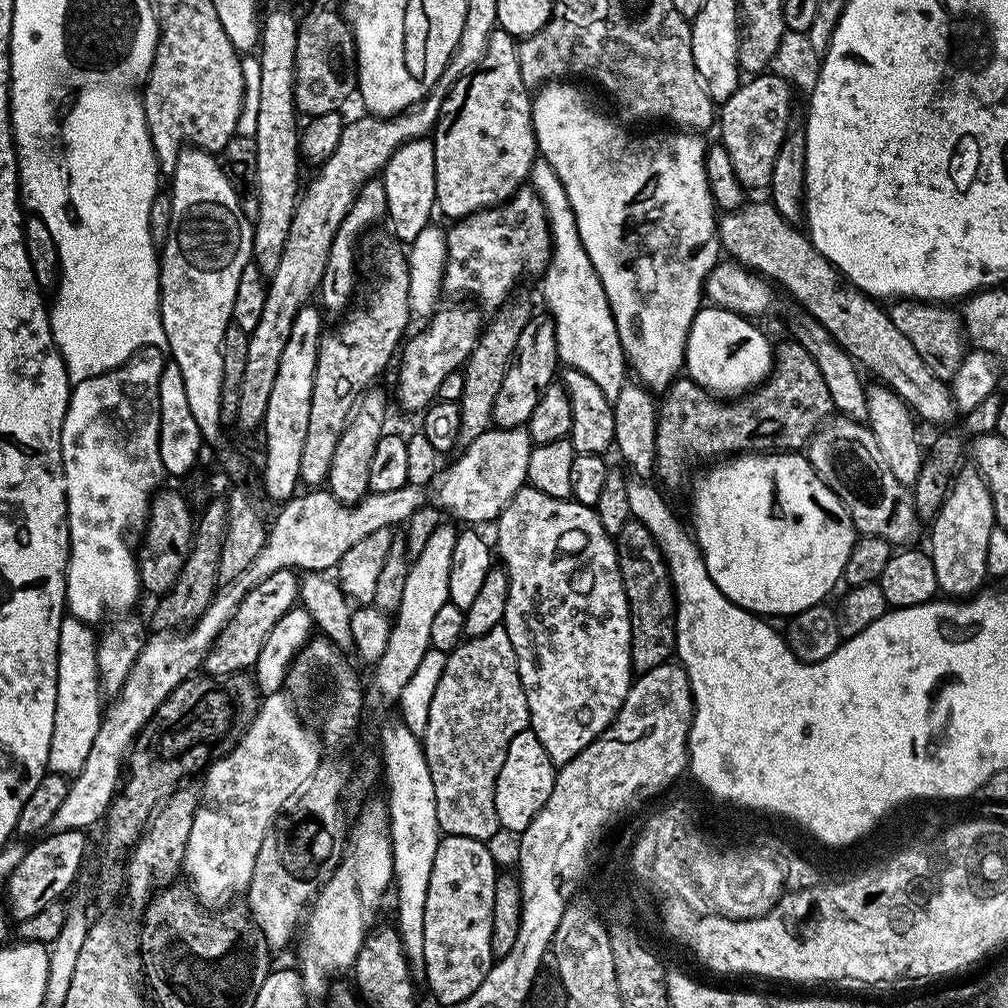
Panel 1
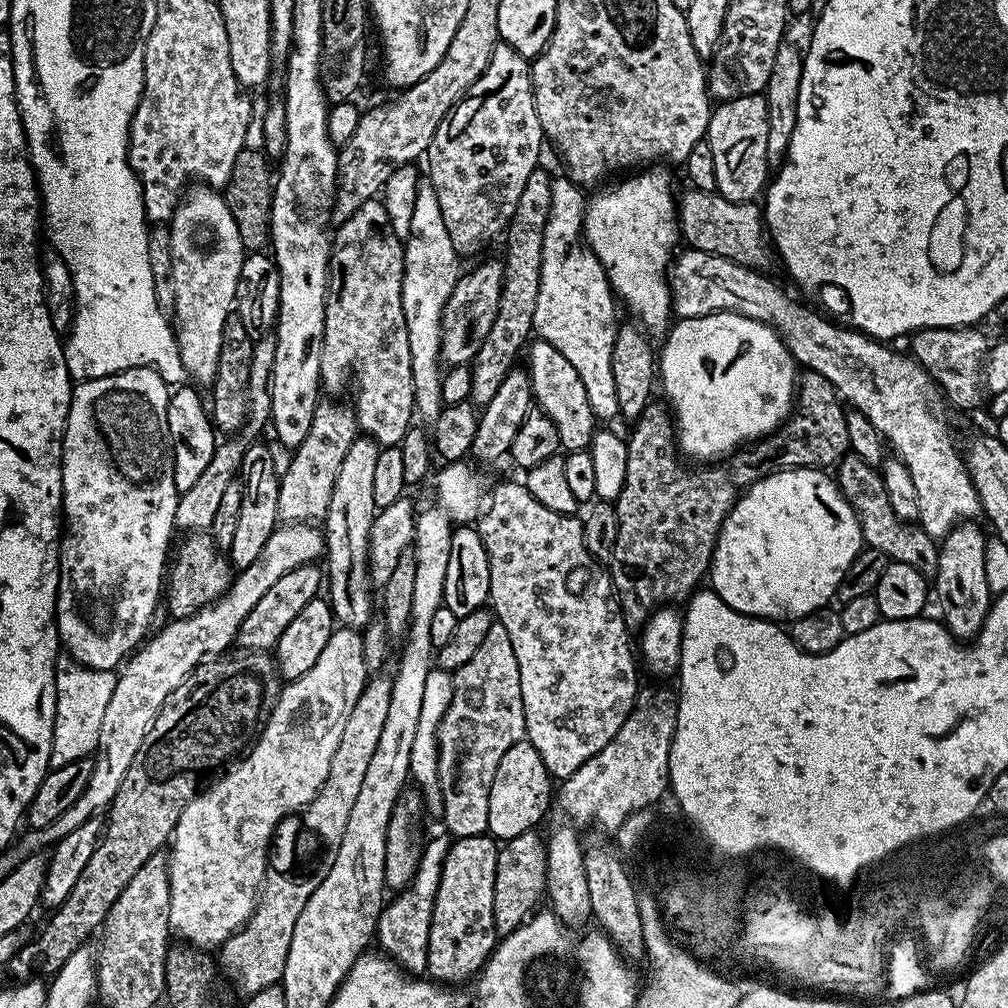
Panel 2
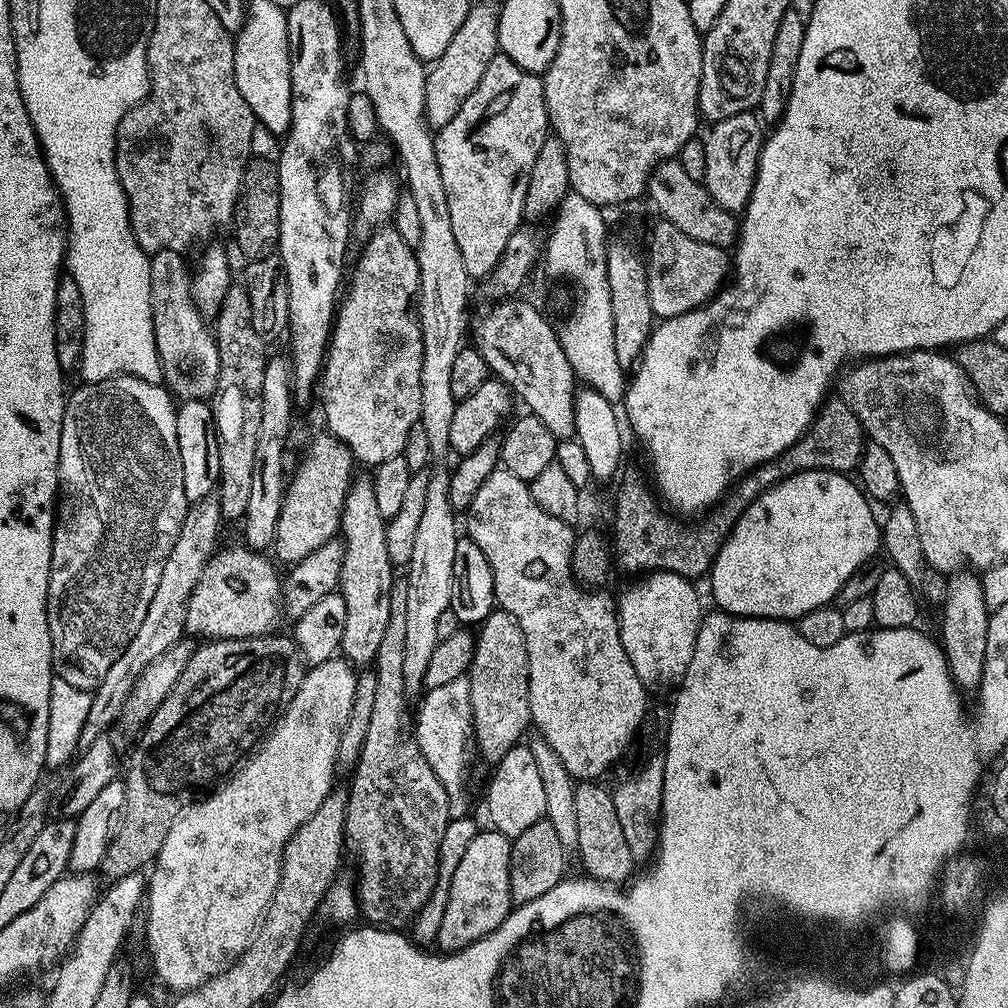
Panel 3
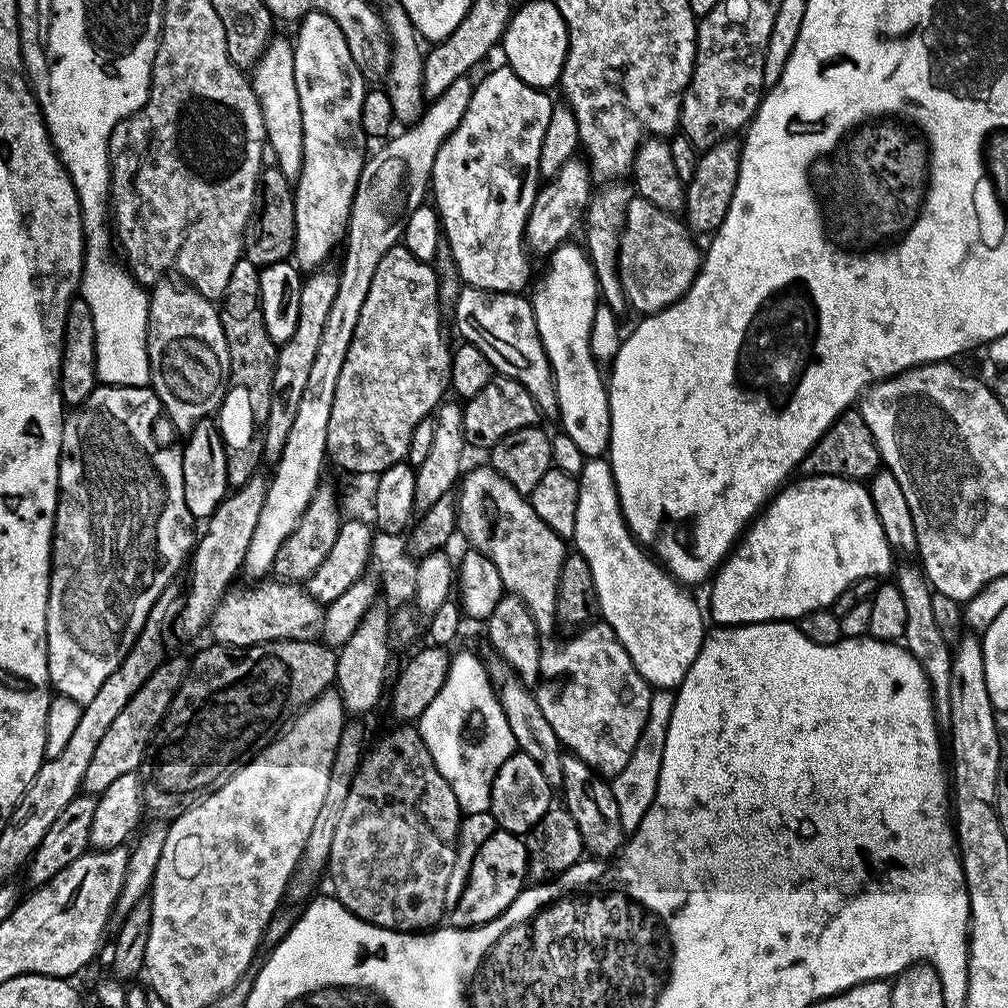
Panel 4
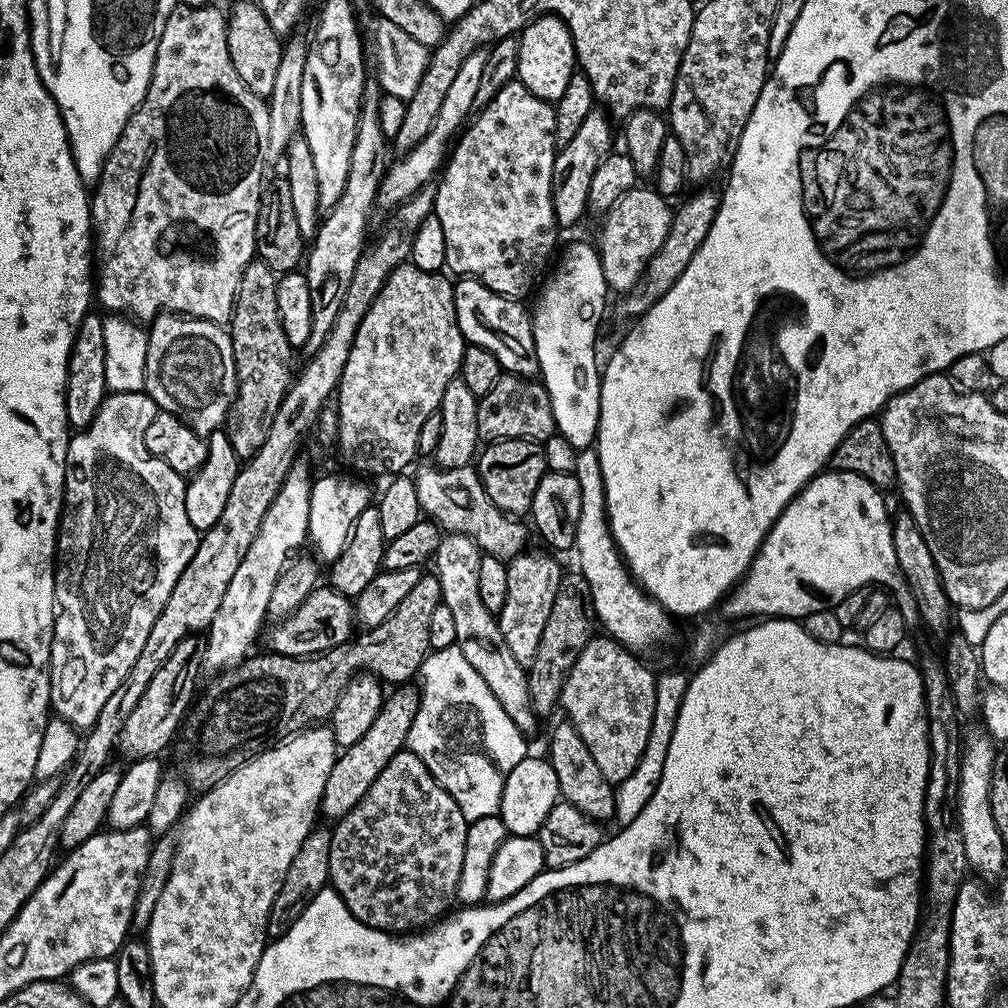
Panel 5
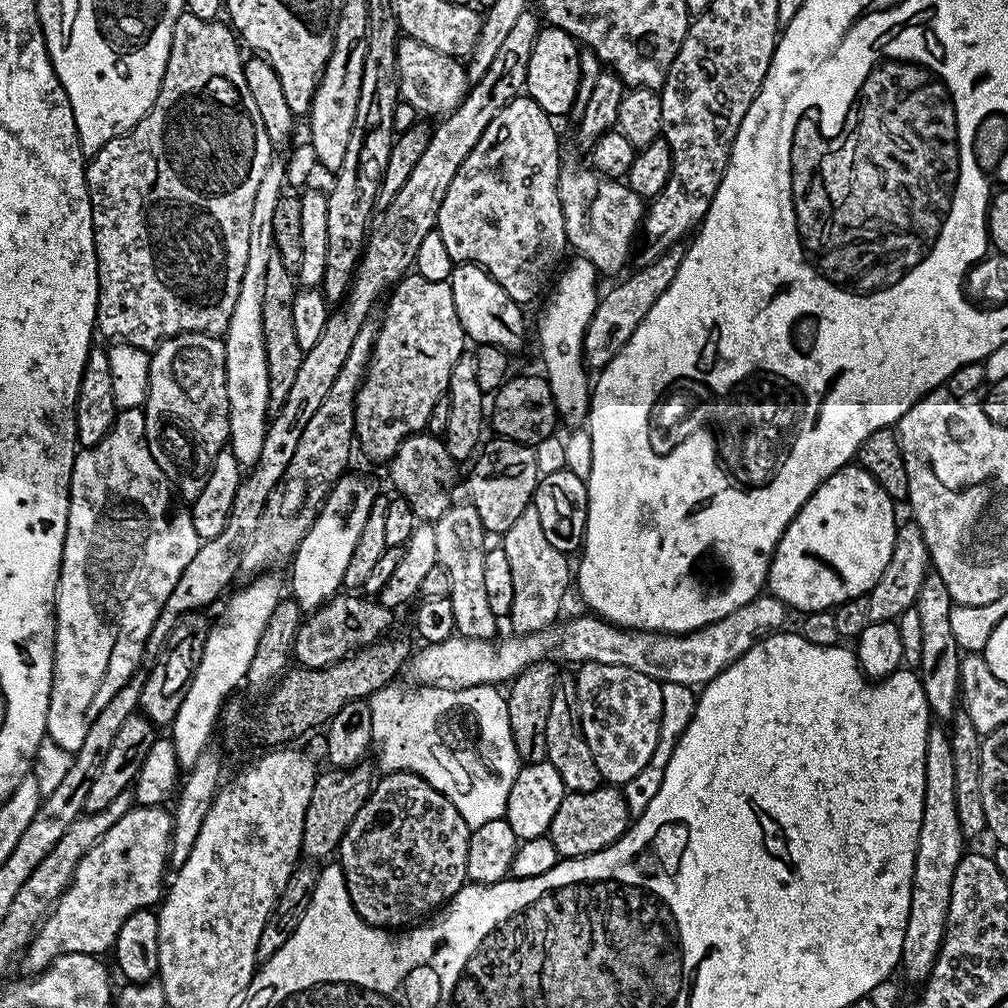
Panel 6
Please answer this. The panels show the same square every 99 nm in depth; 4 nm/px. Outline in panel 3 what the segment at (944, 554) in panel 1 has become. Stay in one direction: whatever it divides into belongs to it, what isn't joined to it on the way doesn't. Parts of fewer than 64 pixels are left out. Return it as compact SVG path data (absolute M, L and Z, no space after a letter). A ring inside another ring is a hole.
M965 570L948 576L946 602L942 605L942 612L944 625L940 628L938 643L944 649L948 672L961 693L967 694L975 688L977 691L984 683L990 610L986 606L981 577L975 571Z

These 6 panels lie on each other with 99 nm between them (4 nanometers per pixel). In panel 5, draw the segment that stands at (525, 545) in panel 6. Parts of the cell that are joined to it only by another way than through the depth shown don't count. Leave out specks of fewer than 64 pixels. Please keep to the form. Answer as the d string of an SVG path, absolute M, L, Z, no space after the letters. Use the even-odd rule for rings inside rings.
M525 550L507 561L506 602L498 613L502 638L506 638L506 646L510 646L514 658L518 658L525 670L530 662L534 662L538 641L542 639L542 630L546 630L546 618L550 618L550 610L554 607L554 594L558 594L558 582L562 575L562 567L555 560L557 557L544 552Z

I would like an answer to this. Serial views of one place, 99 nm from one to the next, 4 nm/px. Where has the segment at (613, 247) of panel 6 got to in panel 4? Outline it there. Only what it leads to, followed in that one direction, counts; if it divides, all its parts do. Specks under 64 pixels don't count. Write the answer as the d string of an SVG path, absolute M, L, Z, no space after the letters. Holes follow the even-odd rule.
M634 198L626 210L626 222L620 233L620 281L622 290L628 299L628 307L634 313L651 314L660 312L666 306L678 302L690 290L694 278L700 272L702 263L702 248L691 240L689 229L683 223L680 224L675 215L662 211L654 202Z

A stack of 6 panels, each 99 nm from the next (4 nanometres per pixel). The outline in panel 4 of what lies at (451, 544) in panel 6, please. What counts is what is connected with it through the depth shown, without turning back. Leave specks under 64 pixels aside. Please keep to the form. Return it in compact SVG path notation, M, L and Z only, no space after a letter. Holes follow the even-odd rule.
M494 662L488 664L488 674L492 678L496 697L506 714L506 722L510 722L510 734L514 734L517 749L530 754L530 758L538 762L538 770L542 770L542 775L548 784L559 786L562 782L562 758L565 753L562 751L558 734L554 734L550 722L546 722L546 717L542 714L542 706L538 706L529 685L525 684L515 672L499 663L496 664Z

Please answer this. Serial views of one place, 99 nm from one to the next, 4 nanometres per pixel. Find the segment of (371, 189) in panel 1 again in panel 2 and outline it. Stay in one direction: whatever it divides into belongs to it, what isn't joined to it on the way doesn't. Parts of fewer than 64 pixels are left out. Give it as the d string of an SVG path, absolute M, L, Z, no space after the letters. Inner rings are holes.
M377 198L362 202L350 218L346 218L344 224L335 229L332 237L332 256L328 260L328 297L326 298L326 322L324 323L324 341L320 351L320 379L323 387L328 388L329 393L340 394L351 378L356 383L356 400L354 407L356 410L356 423L361 433L367 434L381 446L396 446L403 436L413 427L414 413L416 412L416 399L414 398L414 374L410 366L410 334L406 330L406 314L402 310L402 280L404 278L404 246L405 241L394 234L394 226L390 226L390 214L386 214L386 206L383 199Z

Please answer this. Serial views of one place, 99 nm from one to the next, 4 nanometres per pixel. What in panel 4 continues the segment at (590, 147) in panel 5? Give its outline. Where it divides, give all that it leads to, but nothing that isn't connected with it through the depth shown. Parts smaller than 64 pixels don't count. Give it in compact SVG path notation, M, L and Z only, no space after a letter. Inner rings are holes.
M574 158L558 170L558 174L547 177L536 190L534 206L530 206L528 221L524 227L524 242L527 251L533 257L547 258L559 244L569 243L572 231L584 219L584 211L588 208L588 199L594 191L594 177L585 161Z

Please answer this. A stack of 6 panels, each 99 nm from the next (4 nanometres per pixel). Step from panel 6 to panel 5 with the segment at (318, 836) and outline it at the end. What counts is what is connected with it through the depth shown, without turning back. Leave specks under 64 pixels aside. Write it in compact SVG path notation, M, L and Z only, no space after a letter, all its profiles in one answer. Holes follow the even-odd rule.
M396 686L385 695L384 704L378 710L378 718L374 718L370 730L366 730L366 734L362 734L362 738L358 738L354 746L343 749L337 755L330 770L330 778L326 778L326 786L322 790L320 799L319 815L323 819L325 816L329 822L335 822L350 814L350 810L354 810L354 806L362 802L366 790L374 786L374 778L378 778L378 774L386 770L390 758L405 751L410 726L414 722L414 714L418 712L419 705L420 693L412 686Z

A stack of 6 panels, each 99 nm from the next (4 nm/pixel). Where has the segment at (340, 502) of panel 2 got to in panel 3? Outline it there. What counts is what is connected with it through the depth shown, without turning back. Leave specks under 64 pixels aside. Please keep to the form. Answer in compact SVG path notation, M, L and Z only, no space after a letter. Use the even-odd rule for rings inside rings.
M357 475L348 487L340 519L339 535L344 542L339 593L346 602L346 626L342 626L340 652L353 666L368 666L378 654L390 615L390 592L394 565L386 550L386 518L378 514L371 475Z

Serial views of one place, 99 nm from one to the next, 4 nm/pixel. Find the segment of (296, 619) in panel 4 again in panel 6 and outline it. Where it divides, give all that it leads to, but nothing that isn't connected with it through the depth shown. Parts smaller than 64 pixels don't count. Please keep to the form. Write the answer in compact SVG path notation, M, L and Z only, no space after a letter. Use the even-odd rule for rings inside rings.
M337 594L327 604L309 611L301 619L292 647L295 659L305 668L325 668L345 660L353 652L359 652L381 639L392 624L392 616L393 609L382 606L379 599L365 598L360 594Z

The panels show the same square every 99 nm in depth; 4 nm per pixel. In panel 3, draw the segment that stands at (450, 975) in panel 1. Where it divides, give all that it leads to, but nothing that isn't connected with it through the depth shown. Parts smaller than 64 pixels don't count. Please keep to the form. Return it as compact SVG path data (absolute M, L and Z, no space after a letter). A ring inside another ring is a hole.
M495 830L477 831L474 842L466 846L466 854L462 862L458 862L458 870L454 870L454 882L450 882L450 899L446 902L446 915L442 918L442 926L436 935L436 944L445 953L461 952L466 946L478 942L486 934L493 932L507 918L514 905L510 894L510 854L512 840Z

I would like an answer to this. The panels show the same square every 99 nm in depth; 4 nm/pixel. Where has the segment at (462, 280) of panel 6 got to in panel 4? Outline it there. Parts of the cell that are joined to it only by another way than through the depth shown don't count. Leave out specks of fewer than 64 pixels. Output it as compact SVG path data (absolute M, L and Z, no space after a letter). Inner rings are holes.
M464 286L451 308L456 315L459 339L465 344L478 346L478 350L490 358L493 369L499 375L522 382L545 417L559 417L556 379L552 377L552 368L548 365L544 347L538 338L531 299L514 292L487 292L481 288Z

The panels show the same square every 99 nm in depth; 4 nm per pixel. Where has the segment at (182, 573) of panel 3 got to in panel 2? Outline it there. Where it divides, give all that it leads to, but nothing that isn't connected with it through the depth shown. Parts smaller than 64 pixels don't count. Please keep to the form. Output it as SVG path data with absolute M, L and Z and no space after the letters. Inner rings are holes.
M269 334L255 341L252 345L254 350L254 358L250 364L250 382L248 383L248 403L247 416L244 419L244 424L241 425L238 432L229 435L227 438L221 439L217 443L214 450L214 458L210 458L210 464L206 466L206 470L202 470L201 477L198 482L194 482L194 486L190 486L190 490L180 493L180 501L176 507L176 528L182 530L185 528L185 533L200 534L205 530L211 529L214 522L214 514L217 513L217 507L221 503L222 494L225 493L226 486L237 479L238 473L241 471L244 455L251 444L257 443L261 439L260 431L263 428L269 427L272 418L272 395L274 394L274 350L276 349L275 335Z

